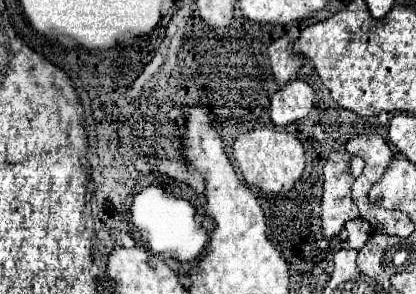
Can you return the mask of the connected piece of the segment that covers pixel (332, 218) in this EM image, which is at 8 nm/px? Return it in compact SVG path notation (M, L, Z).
M332 153L324 165L324 187L322 187L322 235L334 239L340 235L344 225L358 217L356 203L350 197L354 183L352 175L344 173L350 161L350 153Z

